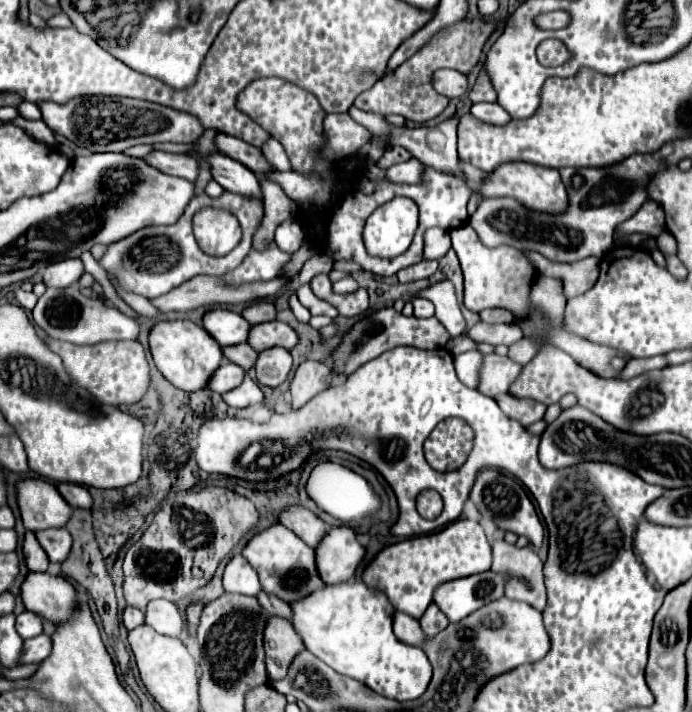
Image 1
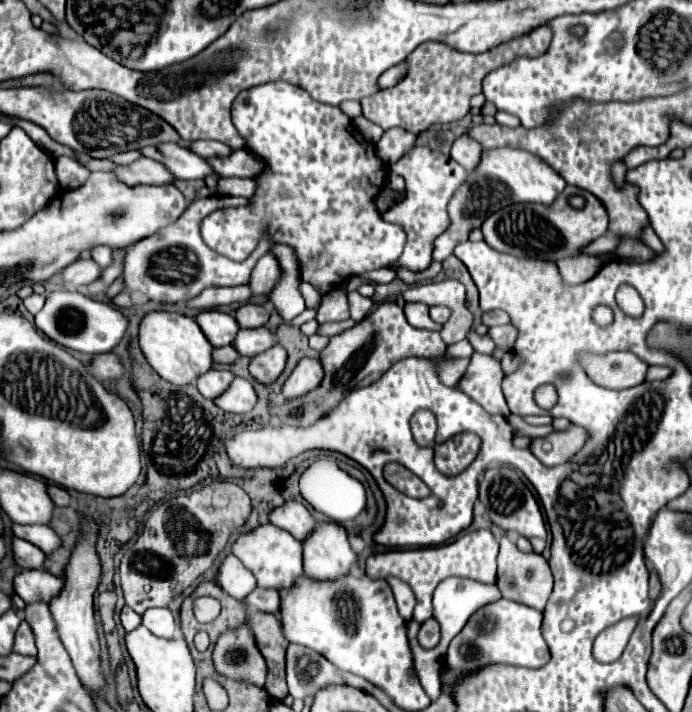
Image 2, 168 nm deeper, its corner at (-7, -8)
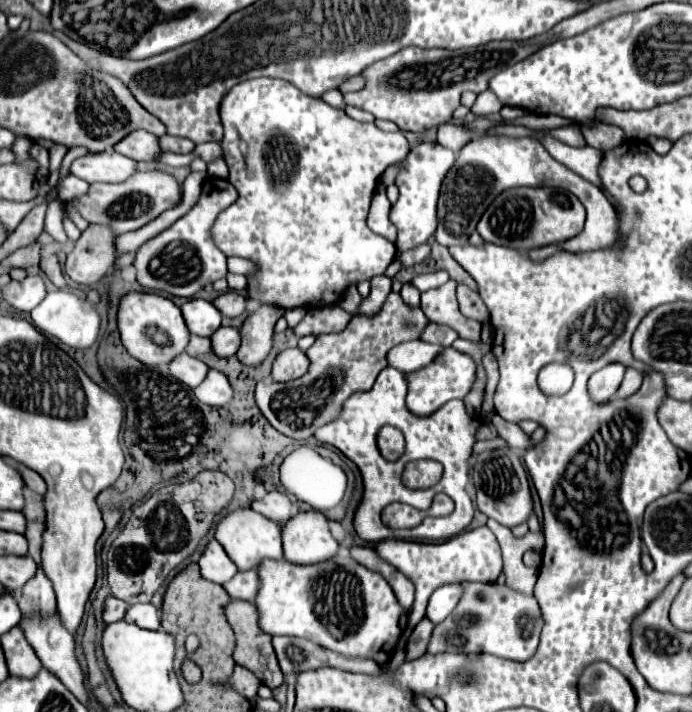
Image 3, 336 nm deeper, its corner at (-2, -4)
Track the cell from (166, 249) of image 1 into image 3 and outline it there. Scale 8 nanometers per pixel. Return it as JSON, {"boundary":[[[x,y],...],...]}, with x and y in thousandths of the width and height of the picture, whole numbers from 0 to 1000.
{"boundary":[[[301,250],[295,256],[289,281],[283,289],[266,301],[260,309],[254,309],[246,320],[231,326],[225,334],[214,337],[202,346],[202,351],[194,360],[194,376],[199,399],[220,410],[240,410],[249,416],[277,419],[286,407],[292,407],[298,399],[306,399],[318,390],[327,390],[327,360],[306,343],[303,320],[312,309],[312,303],[329,292],[344,278],[341,264],[329,253],[318,250]]]}

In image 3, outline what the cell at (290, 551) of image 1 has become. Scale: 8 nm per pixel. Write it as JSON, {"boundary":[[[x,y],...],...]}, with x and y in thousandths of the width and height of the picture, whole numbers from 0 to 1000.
{"boundary":[[[347,713],[332,719],[312,739],[312,758],[324,767],[327,778],[341,789],[344,801],[373,801],[379,787],[408,787],[408,744],[399,733],[367,719],[364,713]]]}

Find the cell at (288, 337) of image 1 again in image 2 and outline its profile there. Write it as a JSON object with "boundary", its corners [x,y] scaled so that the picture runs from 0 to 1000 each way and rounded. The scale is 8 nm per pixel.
{"boundary":[[[345,461],[340,478],[337,478],[337,489],[348,497],[348,500],[368,500],[383,494],[386,489],[392,489],[397,483],[397,472],[386,463],[386,461]]]}

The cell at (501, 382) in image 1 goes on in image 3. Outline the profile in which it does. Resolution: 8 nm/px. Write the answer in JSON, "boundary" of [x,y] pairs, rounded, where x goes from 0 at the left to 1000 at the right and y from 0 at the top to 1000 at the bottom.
{"boundary":[[[645,489],[621,514],[590,525],[590,556],[587,570],[598,584],[621,584],[642,565],[653,559],[673,559],[688,537],[688,508],[679,497],[659,494],[656,489]]]}

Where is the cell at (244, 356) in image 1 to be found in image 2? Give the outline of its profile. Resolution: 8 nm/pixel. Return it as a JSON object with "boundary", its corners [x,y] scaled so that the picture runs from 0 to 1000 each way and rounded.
{"boundary":[[[319,486],[319,489],[308,489],[308,508],[319,508],[319,511],[337,511],[345,497],[340,494],[340,489],[334,486]]]}

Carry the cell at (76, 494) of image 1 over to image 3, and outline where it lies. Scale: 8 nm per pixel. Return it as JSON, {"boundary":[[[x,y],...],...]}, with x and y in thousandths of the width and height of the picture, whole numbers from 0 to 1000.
{"boundary":[[[26,654],[26,657],[29,657],[29,666],[32,666],[38,683],[40,683],[43,688],[49,688],[49,691],[55,691],[55,694],[64,697],[64,694],[66,694],[66,677],[61,674],[61,669],[58,669],[55,663],[43,660],[43,657],[32,657],[32,654]]]}

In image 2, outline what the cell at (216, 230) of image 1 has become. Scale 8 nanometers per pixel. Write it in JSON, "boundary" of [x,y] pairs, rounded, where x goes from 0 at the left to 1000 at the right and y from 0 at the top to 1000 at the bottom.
{"boundary":[[[386,115],[386,118],[366,121],[366,124],[360,124],[360,126],[345,129],[345,135],[342,135],[340,143],[337,143],[337,177],[342,180],[345,191],[354,197],[357,211],[363,211],[368,219],[374,219],[374,222],[386,230],[386,239],[380,239],[371,250],[366,250],[368,258],[371,258],[371,267],[368,267],[368,272],[360,278],[360,287],[357,287],[357,289],[322,292],[322,295],[314,295],[314,298],[302,301],[302,303],[293,309],[293,315],[290,315],[290,331],[293,331],[296,343],[299,343],[305,351],[311,351],[314,357],[322,357],[322,360],[328,360],[328,362],[334,362],[334,365],[340,365],[340,368],[351,368],[351,365],[357,365],[357,360],[371,348],[374,337],[383,334],[383,329],[386,329],[389,343],[412,343],[412,346],[418,346],[418,348],[426,354],[426,360],[429,360],[429,365],[432,365],[432,379],[435,379],[432,390],[435,390],[438,396],[447,396],[455,407],[461,407],[461,410],[467,410],[467,413],[473,413],[475,407],[487,404],[493,396],[499,396],[499,393],[507,390],[507,388],[519,388],[519,385],[527,385],[527,382],[536,382],[536,379],[565,376],[565,374],[568,374],[568,368],[571,368],[571,365],[579,360],[579,354],[582,354],[585,326],[582,326],[582,320],[577,320],[574,315],[556,312],[556,309],[551,306],[548,295],[542,292],[542,279],[555,261],[559,233],[553,225],[545,219],[542,202],[533,202],[533,199],[510,180],[504,163],[499,163],[490,152],[481,152],[481,149],[475,149],[475,146],[449,140],[449,135],[447,135],[438,124],[432,124],[432,121],[426,121],[426,118],[418,118],[418,115]]]}

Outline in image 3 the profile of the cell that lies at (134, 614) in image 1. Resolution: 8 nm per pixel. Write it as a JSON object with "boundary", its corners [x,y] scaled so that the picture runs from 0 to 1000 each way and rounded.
{"boundary":[[[159,837],[153,846],[150,846],[150,874],[153,876],[162,876],[162,874],[171,874],[179,868],[179,860],[185,857],[185,848]]]}

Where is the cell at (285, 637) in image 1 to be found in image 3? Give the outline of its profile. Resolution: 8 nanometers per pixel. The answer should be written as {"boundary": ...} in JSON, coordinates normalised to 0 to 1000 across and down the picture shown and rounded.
{"boundary":[[[335,843],[329,851],[327,851],[327,868],[341,890],[341,913],[338,913],[338,927],[341,933],[347,935],[355,935],[358,941],[364,941],[379,961],[384,961],[387,966],[402,966],[410,952],[408,952],[408,944],[405,944],[405,935],[402,935],[402,927],[399,927],[399,919],[396,919],[396,910],[393,910],[393,893],[379,888],[376,879],[373,879],[373,854],[361,846],[350,846],[350,843]]]}

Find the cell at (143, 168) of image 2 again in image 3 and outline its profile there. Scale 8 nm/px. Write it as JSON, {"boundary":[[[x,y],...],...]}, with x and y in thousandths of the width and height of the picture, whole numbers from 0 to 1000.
{"boundary":[[[168,213],[124,216],[110,222],[101,233],[101,242],[127,258],[133,256],[179,256],[199,239],[199,228],[191,222],[173,219]]]}

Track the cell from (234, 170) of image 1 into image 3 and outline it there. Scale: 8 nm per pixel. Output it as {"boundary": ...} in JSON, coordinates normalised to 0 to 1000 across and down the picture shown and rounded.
{"boundary":[[[197,183],[188,185],[188,191],[182,191],[173,202],[165,205],[165,211],[171,216],[179,216],[197,228],[228,228],[225,222],[231,219],[234,208],[228,199],[228,191],[220,191],[208,183]]]}

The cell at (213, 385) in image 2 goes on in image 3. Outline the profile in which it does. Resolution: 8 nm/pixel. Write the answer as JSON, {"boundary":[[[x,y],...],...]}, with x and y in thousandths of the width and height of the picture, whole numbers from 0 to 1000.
{"boundary":[[[272,497],[254,500],[254,503],[243,511],[243,517],[246,517],[246,522],[249,522],[260,537],[272,539],[275,545],[283,545],[286,539],[292,539],[295,528],[298,528],[301,520],[303,520],[292,506],[277,503],[277,500],[272,500]]]}

